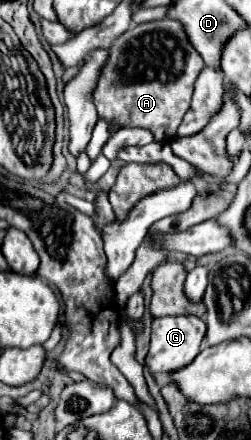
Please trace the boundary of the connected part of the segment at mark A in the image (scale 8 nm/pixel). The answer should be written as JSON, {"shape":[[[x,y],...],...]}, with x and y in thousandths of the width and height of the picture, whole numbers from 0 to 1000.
{"shape":[[[618,45],[586,55],[554,55],[530,68],[506,68],[482,77],[442,114],[426,145],[402,155],[394,182],[371,200],[371,236],[386,245],[386,259],[402,273],[418,273],[442,286],[466,291],[578,291],[618,309],[618,323],[681,323],[705,305],[705,286],[721,282],[737,255],[753,250],[761,218],[769,218],[769,191],[809,159],[809,136],[793,118],[753,100],[729,59],[705,45]]]}

